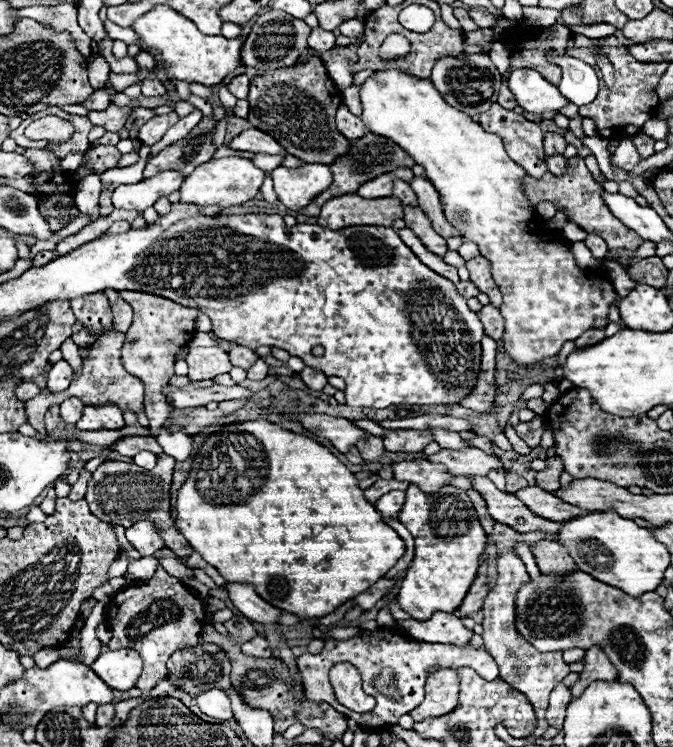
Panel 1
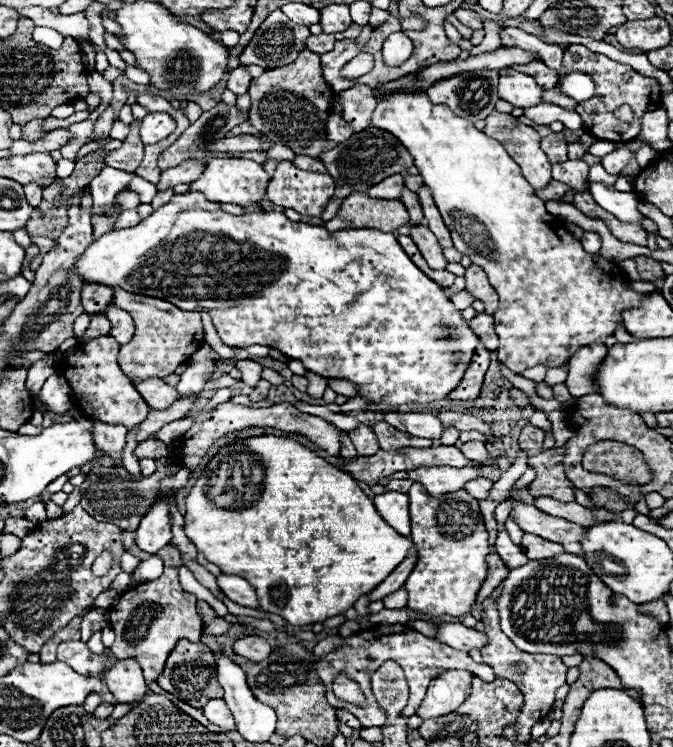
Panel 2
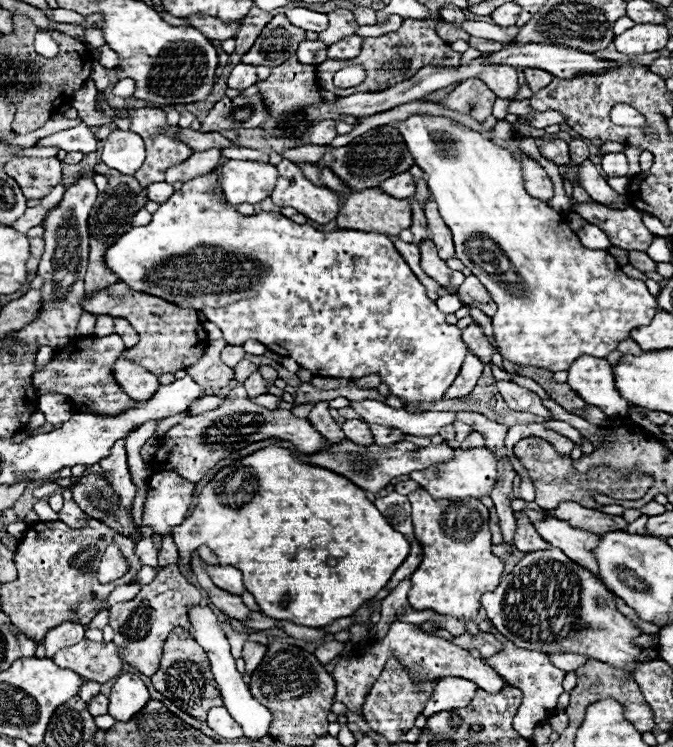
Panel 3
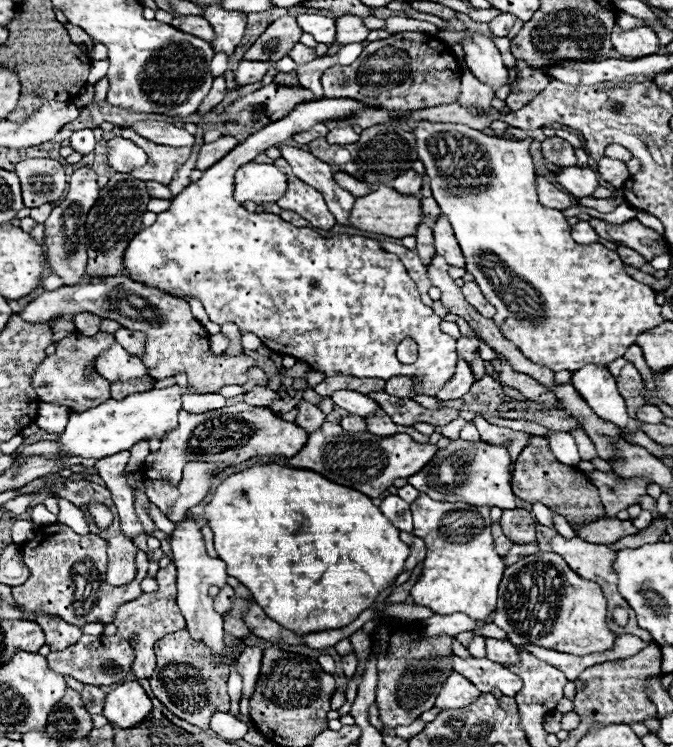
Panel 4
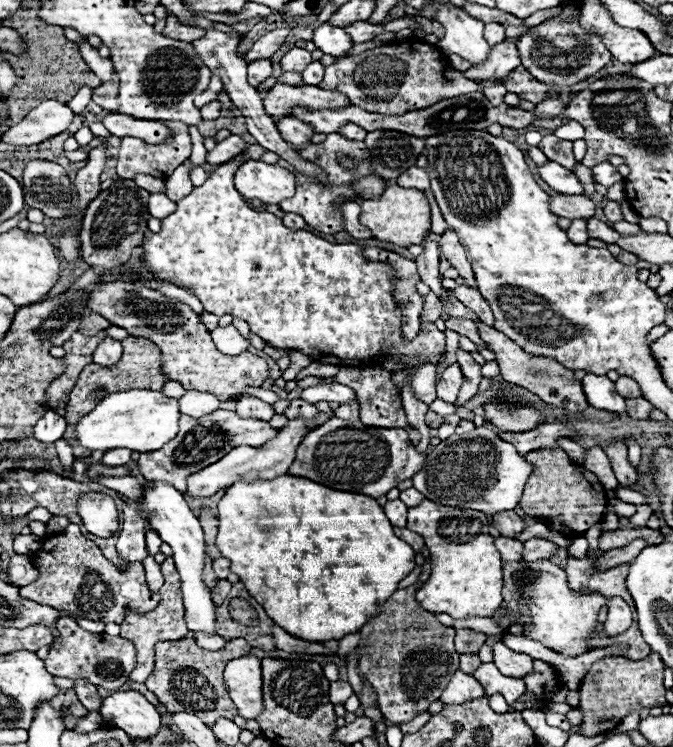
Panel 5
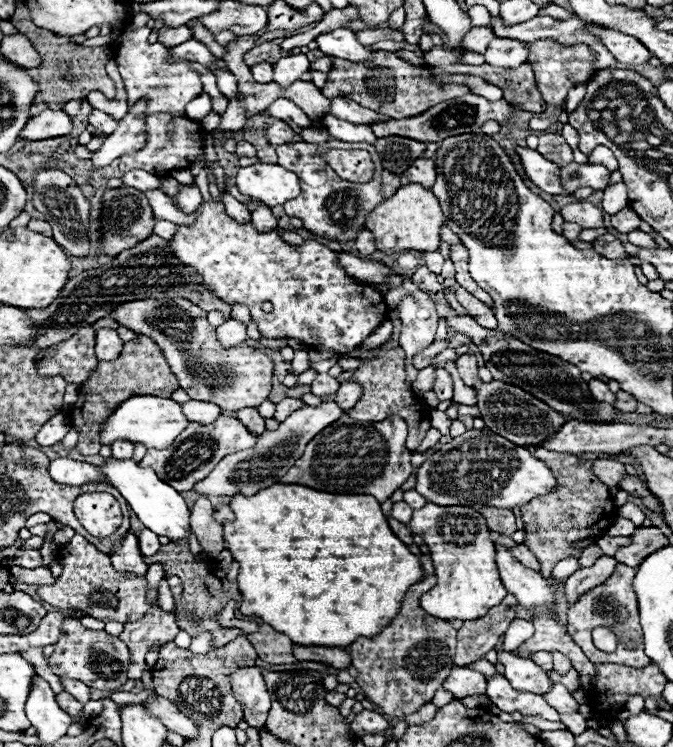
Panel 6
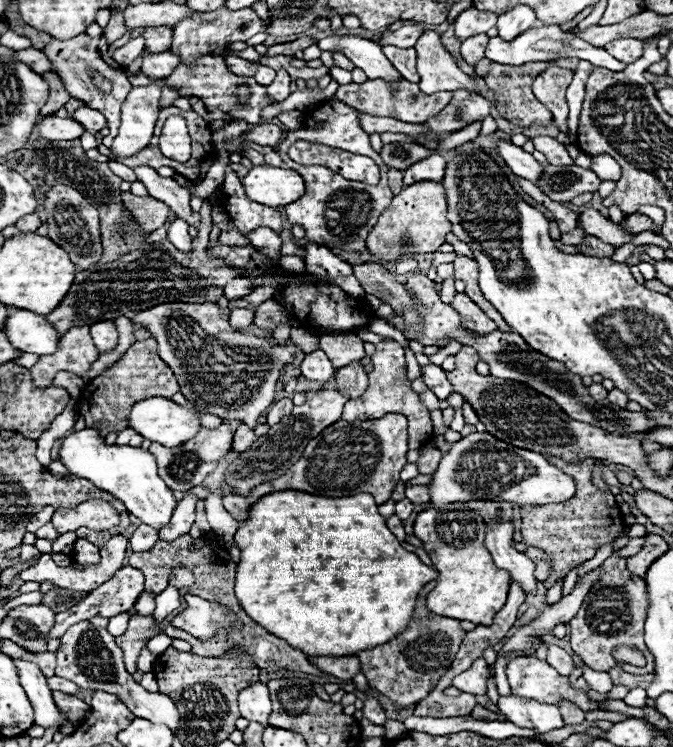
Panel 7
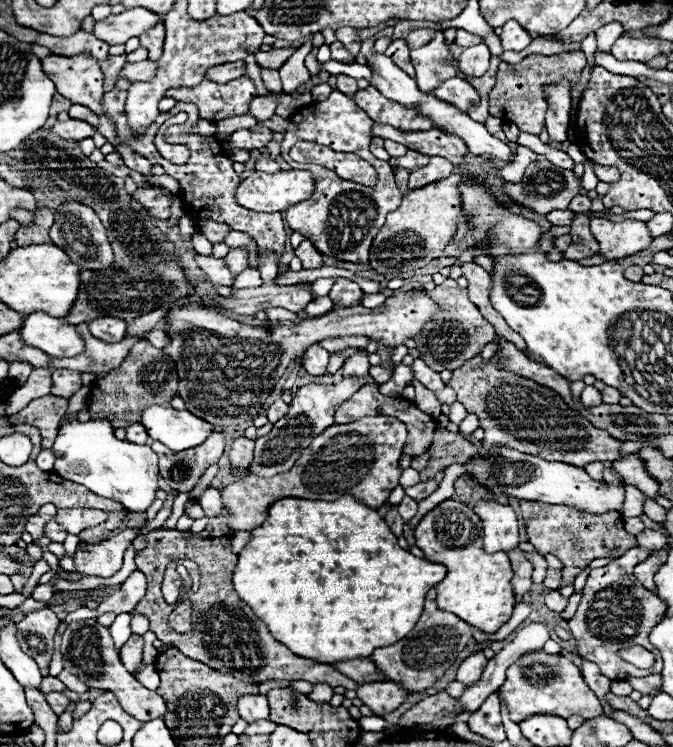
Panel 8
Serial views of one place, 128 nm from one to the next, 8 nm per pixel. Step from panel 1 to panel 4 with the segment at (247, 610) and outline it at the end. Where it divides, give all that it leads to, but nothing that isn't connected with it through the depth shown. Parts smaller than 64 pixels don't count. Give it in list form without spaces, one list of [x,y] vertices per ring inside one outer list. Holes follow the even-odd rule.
[[[186,516],[182,522],[176,524],[174,532],[170,534],[170,544],[172,544],[172,562],[178,570],[178,606],[186,618],[186,628],[192,634],[192,638],[202,640],[214,654],[222,654],[224,650],[224,630],[222,630],[222,616],[214,612],[212,608],[212,598],[208,596],[208,588],[212,584],[224,586],[226,584],[226,564],[220,558],[210,558],[204,548],[204,538],[200,532],[200,526],[194,518]]]

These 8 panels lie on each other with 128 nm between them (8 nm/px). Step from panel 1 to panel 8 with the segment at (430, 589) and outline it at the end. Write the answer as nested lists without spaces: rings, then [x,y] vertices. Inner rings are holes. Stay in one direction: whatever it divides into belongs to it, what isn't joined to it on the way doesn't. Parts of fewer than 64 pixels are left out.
[[[444,500],[416,526],[416,546],[424,552],[426,560],[444,564],[448,568],[446,578],[436,586],[438,608],[456,614],[458,618],[486,634],[494,634],[502,624],[510,620],[518,600],[510,584],[514,574],[508,554],[484,552],[482,534],[482,522],[470,506],[454,500]]]

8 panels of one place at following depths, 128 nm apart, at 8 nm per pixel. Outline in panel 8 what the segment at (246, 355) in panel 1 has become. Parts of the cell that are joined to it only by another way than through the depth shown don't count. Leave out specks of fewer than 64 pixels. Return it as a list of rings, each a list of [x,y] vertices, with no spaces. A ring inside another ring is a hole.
[[[236,438],[230,450],[230,464],[232,470],[246,470],[252,464],[252,450],[254,450],[254,440],[248,438]]]

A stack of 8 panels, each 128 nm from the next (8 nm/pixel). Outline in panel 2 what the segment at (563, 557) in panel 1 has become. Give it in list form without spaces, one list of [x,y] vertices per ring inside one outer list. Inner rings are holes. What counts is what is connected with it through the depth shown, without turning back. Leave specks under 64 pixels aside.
[[[524,534],[522,536],[522,552],[532,560],[532,558],[552,558],[560,552],[564,552],[564,548],[556,542],[550,542],[550,540],[544,540],[540,536],[534,536],[534,534]]]

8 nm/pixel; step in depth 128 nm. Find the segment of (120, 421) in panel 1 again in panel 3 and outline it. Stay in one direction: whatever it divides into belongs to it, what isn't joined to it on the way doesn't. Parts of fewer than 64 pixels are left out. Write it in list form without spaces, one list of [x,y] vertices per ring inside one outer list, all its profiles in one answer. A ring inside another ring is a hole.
[[[120,440],[120,442],[116,442],[116,446],[112,446],[112,454],[108,458],[104,458],[104,462],[100,462],[100,468],[102,468],[104,478],[108,478],[112,490],[120,498],[120,506],[124,506],[126,510],[132,510],[136,486],[130,480],[124,440]]]

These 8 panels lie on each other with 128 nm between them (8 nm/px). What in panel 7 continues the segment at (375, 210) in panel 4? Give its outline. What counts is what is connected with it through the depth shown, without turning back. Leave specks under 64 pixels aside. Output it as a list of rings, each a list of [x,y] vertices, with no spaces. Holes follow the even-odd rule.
[[[418,182],[406,186],[398,196],[394,196],[388,210],[384,210],[378,224],[368,234],[368,252],[386,262],[398,262],[416,254],[432,254],[446,242],[446,236],[450,234],[446,214],[448,206],[442,182]]]

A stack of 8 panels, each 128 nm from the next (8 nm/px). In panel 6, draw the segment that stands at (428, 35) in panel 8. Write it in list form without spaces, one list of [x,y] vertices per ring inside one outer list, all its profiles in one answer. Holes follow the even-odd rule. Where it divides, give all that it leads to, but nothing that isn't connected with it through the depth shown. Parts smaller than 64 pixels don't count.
[[[368,28],[362,32],[356,32],[356,38],[364,44],[376,44],[382,40],[392,40],[392,42],[404,42],[404,34],[400,30],[392,30],[392,28]]]

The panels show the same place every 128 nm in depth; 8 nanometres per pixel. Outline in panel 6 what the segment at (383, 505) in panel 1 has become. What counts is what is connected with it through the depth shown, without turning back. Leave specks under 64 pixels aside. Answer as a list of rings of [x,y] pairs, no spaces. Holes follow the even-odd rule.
[[[396,502],[394,504],[394,508],[392,508],[392,518],[396,518],[398,522],[404,522],[404,524],[408,524],[410,522],[410,518],[412,518],[412,508],[406,504],[406,502]]]

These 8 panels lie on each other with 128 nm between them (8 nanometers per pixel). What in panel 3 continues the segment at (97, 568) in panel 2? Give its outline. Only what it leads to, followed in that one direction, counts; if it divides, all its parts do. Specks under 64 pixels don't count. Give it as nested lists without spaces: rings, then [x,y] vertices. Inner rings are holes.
[[[113,543],[106,548],[96,576],[100,582],[108,584],[108,582],[122,578],[128,570],[130,570],[130,562],[126,560],[118,546]]]

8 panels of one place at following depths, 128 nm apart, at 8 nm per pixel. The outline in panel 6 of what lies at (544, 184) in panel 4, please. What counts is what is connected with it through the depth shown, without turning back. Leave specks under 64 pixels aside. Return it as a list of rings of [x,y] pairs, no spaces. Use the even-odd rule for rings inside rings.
[[[572,202],[560,210],[564,220],[576,222],[582,228],[604,228],[604,214],[590,202]]]

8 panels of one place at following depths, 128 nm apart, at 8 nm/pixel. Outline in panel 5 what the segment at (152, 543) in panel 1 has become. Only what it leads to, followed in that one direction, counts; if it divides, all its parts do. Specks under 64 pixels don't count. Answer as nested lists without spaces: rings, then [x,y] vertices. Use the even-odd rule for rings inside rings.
[[[318,412],[318,416],[314,420],[288,420],[288,424],[284,428],[278,430],[278,436],[272,438],[270,442],[266,442],[260,448],[252,448],[252,446],[238,446],[234,450],[230,450],[220,462],[214,462],[212,466],[206,466],[204,470],[188,476],[188,494],[192,498],[206,498],[206,496],[214,496],[218,490],[226,490],[228,486],[232,486],[234,482],[240,482],[242,478],[246,482],[254,482],[254,480],[272,480],[278,478],[282,474],[286,474],[288,466],[294,462],[296,458],[296,448],[300,446],[300,442],[304,440],[304,436],[318,428],[320,424],[324,424],[326,420],[330,420],[334,416],[334,412]]]

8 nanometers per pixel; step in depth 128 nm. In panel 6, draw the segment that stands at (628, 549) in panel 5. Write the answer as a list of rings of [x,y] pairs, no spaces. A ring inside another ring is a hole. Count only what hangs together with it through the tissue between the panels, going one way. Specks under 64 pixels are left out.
[[[600,556],[594,566],[576,570],[576,572],[566,580],[566,584],[564,584],[564,594],[566,594],[568,606],[576,604],[582,594],[586,594],[588,590],[592,590],[592,586],[600,586],[600,582],[604,582],[604,580],[614,572],[616,564],[618,564],[618,562],[616,562],[614,558]]]

